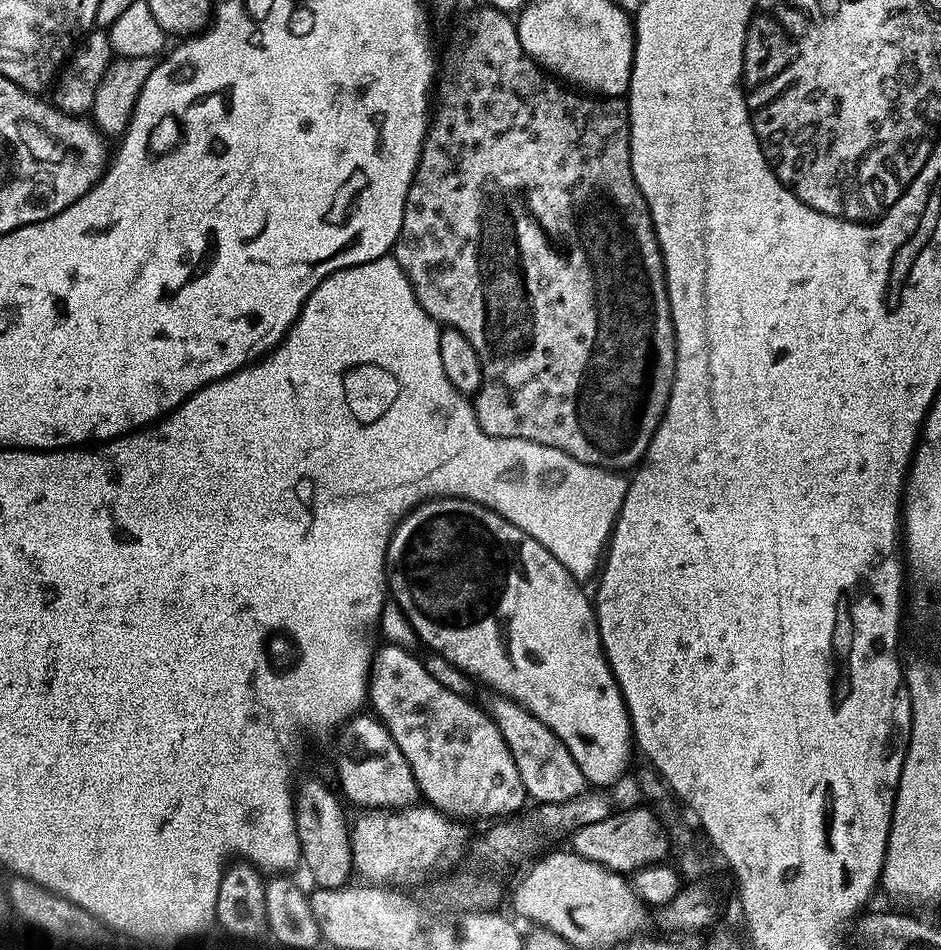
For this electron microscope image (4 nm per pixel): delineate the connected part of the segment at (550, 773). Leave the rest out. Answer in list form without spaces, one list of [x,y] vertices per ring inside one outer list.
[[[499,694],[489,695],[486,711],[488,717],[496,723],[502,738],[506,738],[506,746],[514,754],[514,766],[518,766],[518,774],[522,774],[522,786],[529,797],[536,799],[537,805],[561,804],[572,800],[586,791],[586,781],[582,770],[578,770],[578,762],[566,750],[566,742],[530,714],[517,700]]]

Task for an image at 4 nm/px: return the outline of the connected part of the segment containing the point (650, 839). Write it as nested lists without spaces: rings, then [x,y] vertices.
[[[628,808],[625,812],[613,811],[612,815],[602,818],[602,822],[583,824],[571,833],[571,851],[577,852],[590,862],[598,862],[611,872],[630,874],[637,868],[648,864],[658,864],[665,859],[670,840],[667,835],[660,836],[662,820],[648,808]]]

